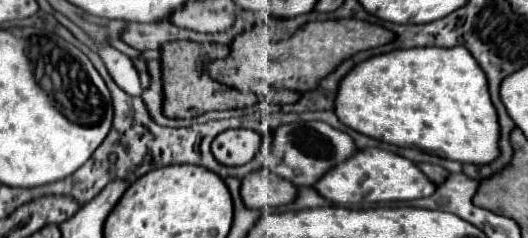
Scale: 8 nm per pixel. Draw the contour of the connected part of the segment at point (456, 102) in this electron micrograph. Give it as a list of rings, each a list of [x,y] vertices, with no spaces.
[[[463,45],[457,47],[415,47],[375,55],[355,65],[337,87],[335,115],[339,121],[363,135],[399,147],[417,147],[459,163],[483,165],[499,155],[499,123],[495,107],[483,81],[483,71]]]

